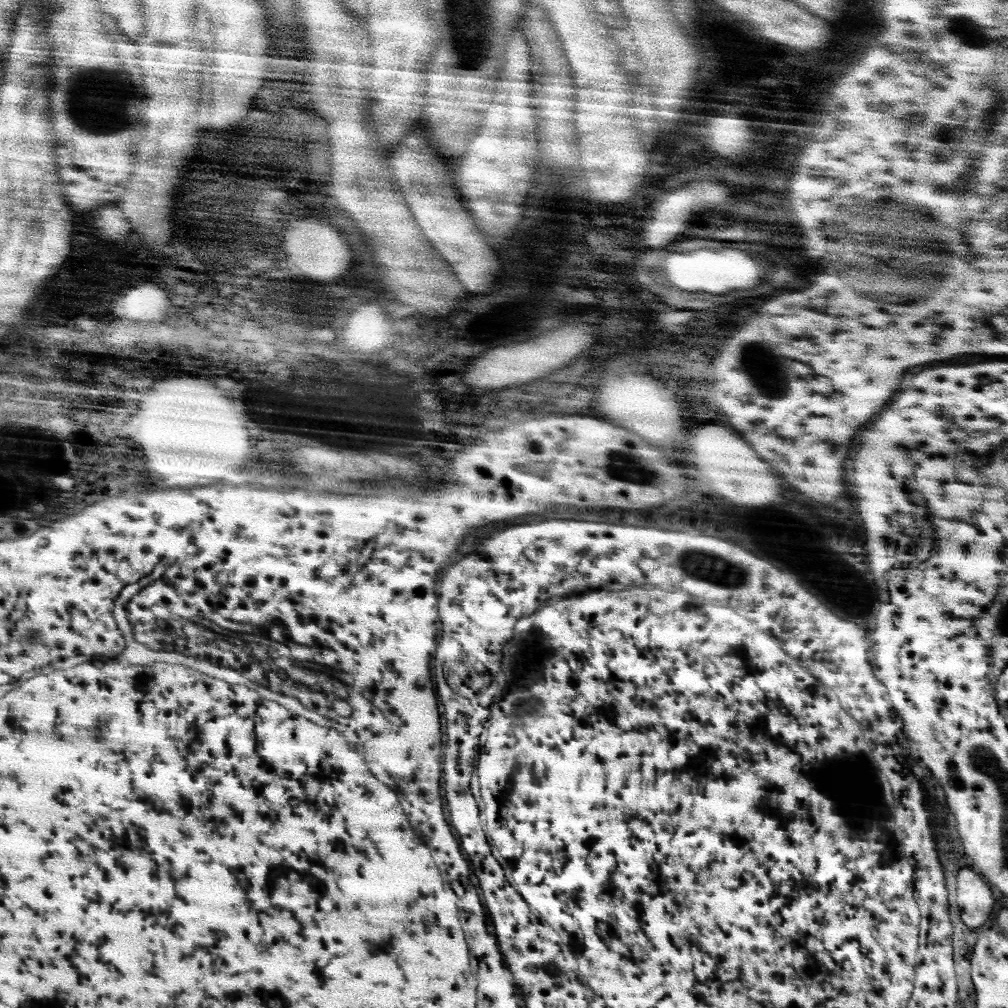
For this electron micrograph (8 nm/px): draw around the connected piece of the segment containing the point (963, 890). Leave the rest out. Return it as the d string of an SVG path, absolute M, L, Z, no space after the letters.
M968 868L960 870L956 886L958 886L958 906L962 910L962 922L968 928L984 924L996 902L990 886Z

